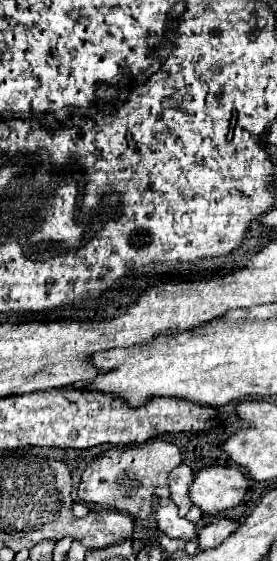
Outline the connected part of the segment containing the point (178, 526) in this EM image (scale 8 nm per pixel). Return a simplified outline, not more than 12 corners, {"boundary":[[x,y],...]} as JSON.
{"boundary":[[158,498],[154,518],[170,538],[194,538],[194,524],[170,498]]}

